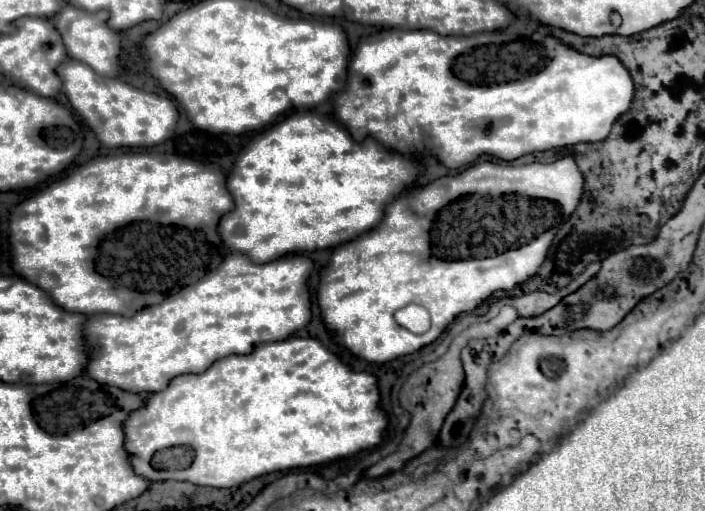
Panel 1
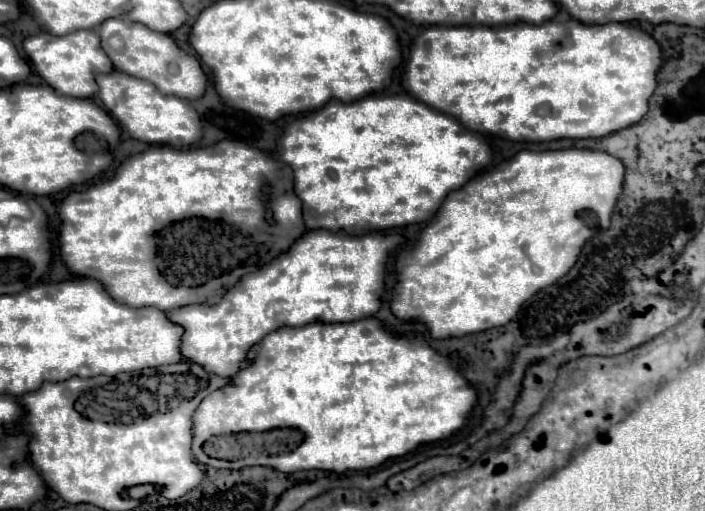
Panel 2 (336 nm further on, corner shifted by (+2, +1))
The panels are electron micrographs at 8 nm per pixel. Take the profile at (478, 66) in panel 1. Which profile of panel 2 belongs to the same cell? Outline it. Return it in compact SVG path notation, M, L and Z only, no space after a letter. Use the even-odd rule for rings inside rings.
M578 20L566 22L544 22L540 26L534 24L508 24L508 26L432 26L424 30L414 46L412 56L406 68L406 82L410 82L410 94L424 104L454 116L466 128L490 136L504 136L508 140L528 140L528 142L548 142L558 138L602 138L612 132L624 130L648 112L648 100L656 88L656 74L662 68L662 48L660 44L642 28L632 24L582 24Z

